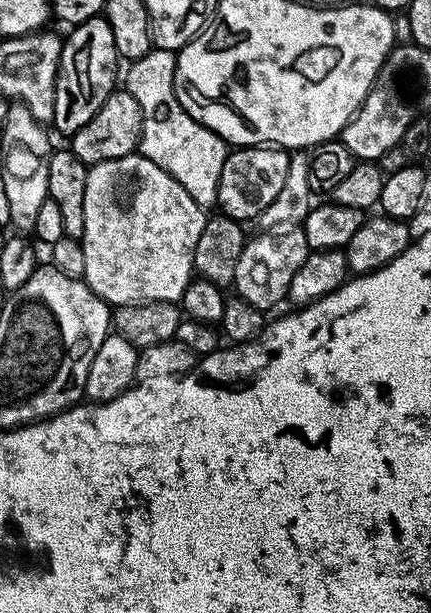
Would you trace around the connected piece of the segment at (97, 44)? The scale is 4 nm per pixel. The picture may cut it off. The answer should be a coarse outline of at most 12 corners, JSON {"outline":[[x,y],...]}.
{"outline":[[104,17],[61,44],[52,130],[71,137],[115,90]]}

